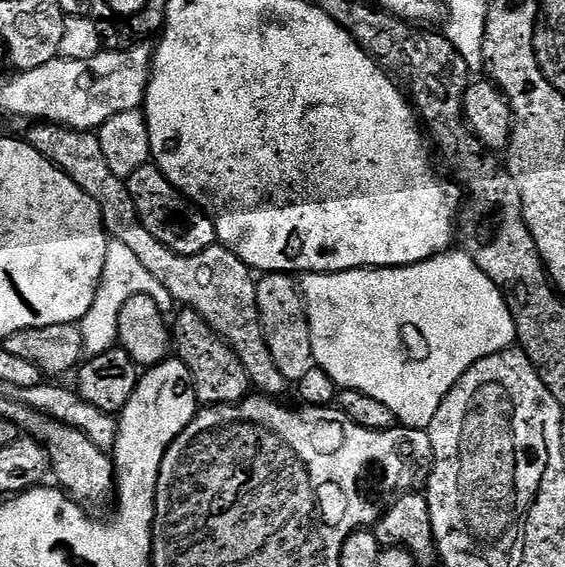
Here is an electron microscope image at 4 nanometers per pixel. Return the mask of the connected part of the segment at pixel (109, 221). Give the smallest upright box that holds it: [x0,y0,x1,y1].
[29,125,289,397]

